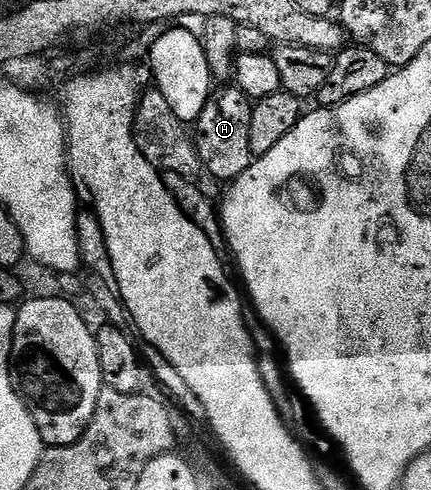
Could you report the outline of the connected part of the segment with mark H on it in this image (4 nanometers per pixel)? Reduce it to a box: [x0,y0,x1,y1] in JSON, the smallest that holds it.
[194,87,253,183]

